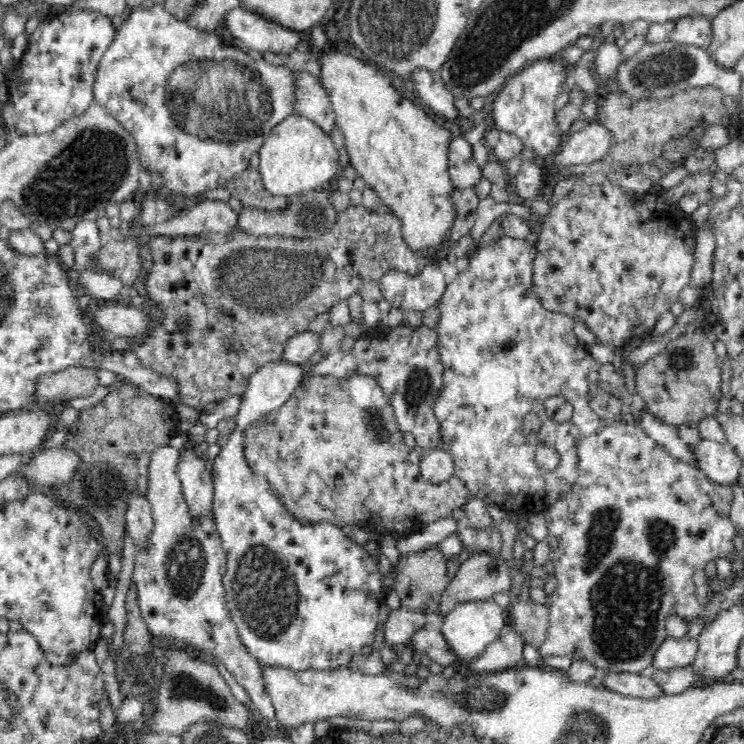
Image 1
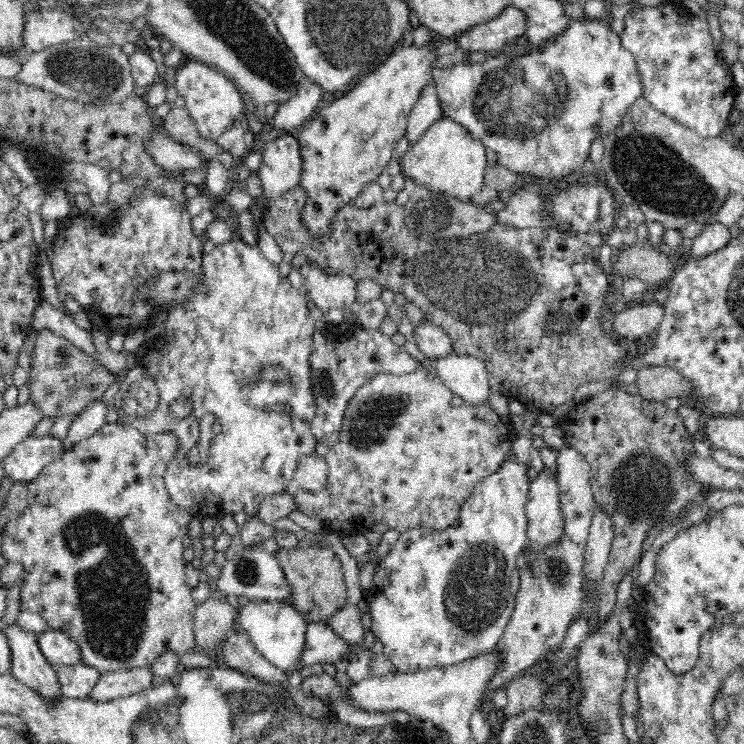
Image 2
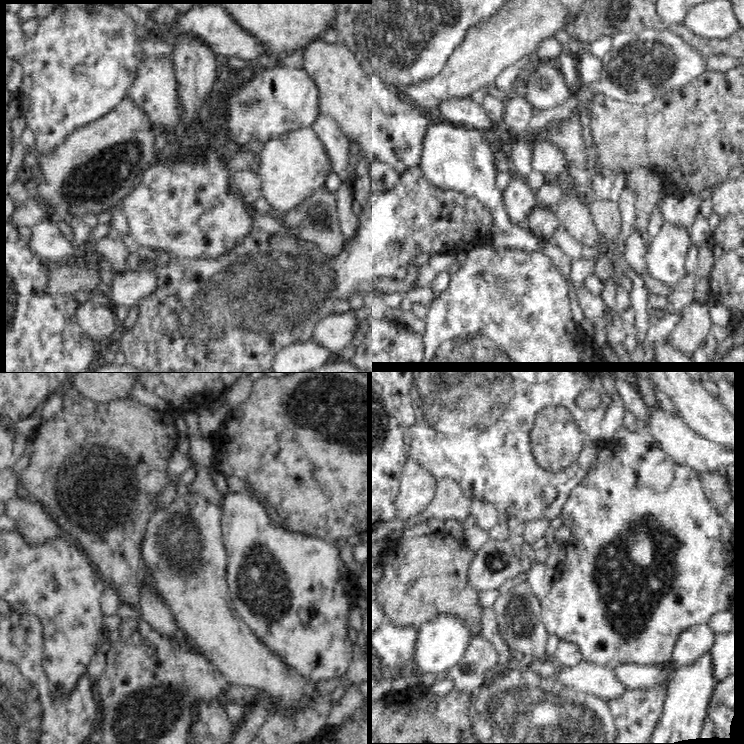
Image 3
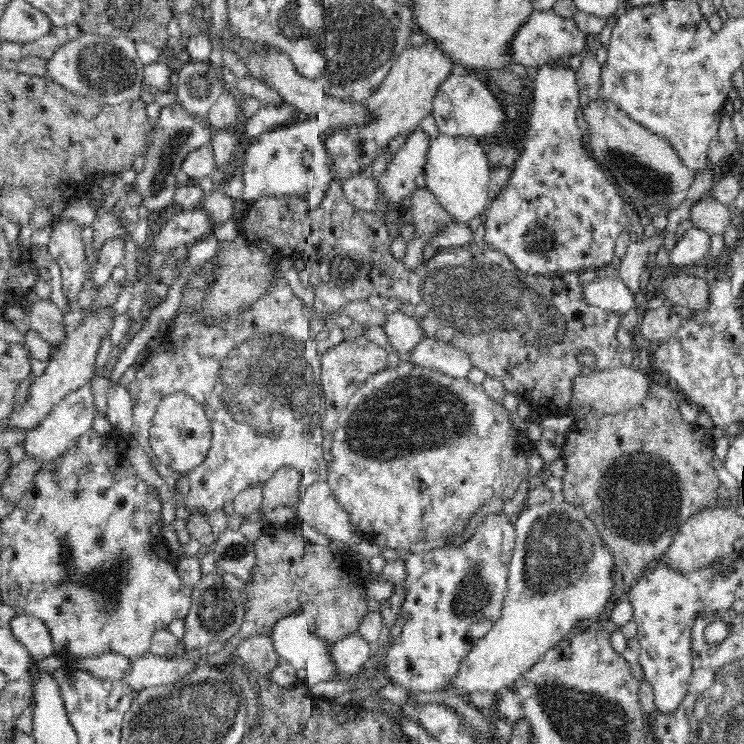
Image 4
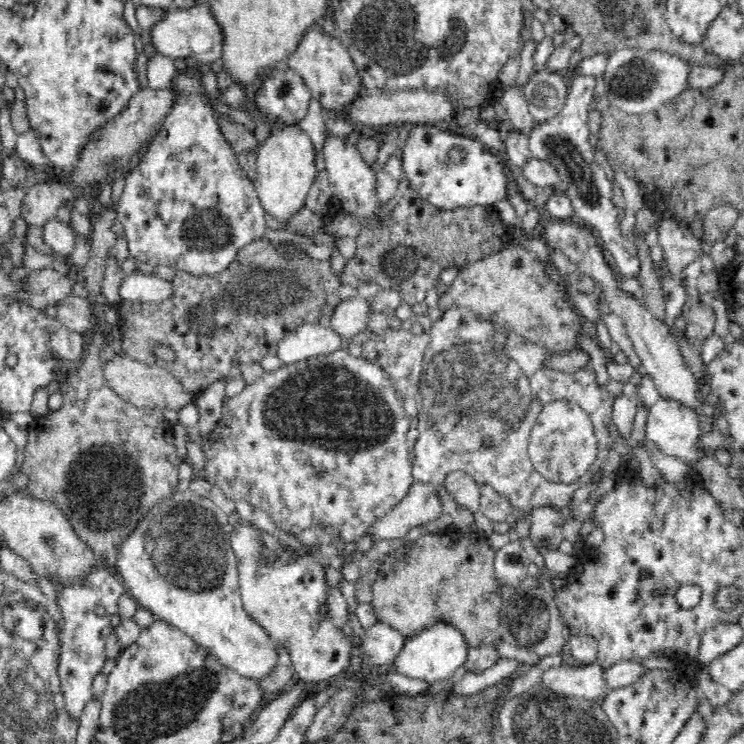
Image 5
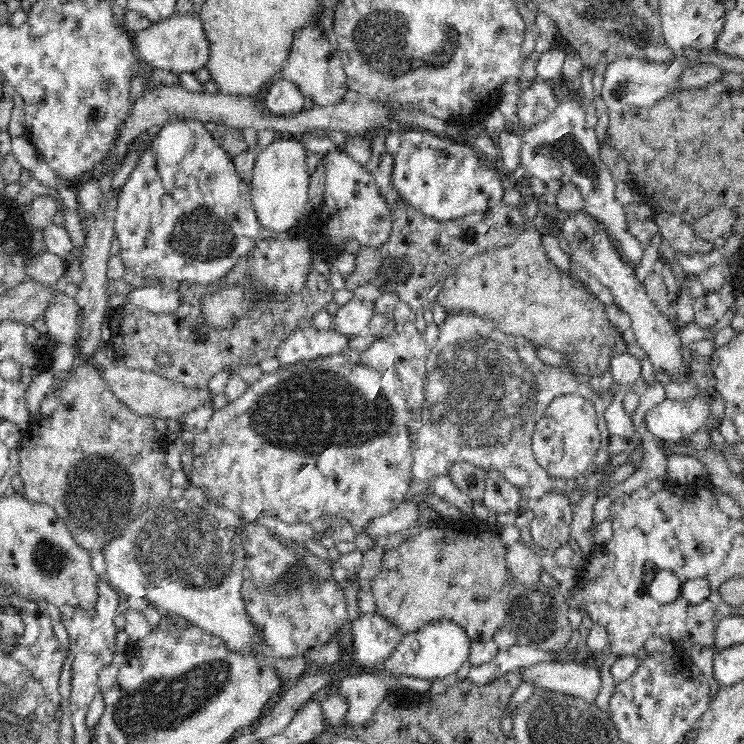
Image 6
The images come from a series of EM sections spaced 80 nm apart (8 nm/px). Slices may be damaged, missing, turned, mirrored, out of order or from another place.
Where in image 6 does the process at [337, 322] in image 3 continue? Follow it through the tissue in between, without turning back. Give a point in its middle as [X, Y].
[354, 316]

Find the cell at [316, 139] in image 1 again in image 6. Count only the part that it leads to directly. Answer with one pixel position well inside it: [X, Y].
[279, 185]

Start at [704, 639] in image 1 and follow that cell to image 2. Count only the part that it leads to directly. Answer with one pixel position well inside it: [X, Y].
[27, 665]

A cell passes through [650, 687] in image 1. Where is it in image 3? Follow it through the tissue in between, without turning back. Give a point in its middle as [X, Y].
[602, 681]

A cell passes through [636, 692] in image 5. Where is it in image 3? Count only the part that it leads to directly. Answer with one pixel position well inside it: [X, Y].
[637, 711]

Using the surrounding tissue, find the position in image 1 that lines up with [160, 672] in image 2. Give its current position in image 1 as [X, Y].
[583, 672]

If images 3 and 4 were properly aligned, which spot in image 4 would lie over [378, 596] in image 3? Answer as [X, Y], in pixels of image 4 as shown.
[355, 607]

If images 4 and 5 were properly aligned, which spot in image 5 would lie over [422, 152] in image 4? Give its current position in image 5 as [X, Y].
[321, 143]

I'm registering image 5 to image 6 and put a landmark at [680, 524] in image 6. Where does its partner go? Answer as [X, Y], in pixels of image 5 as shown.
[674, 530]

